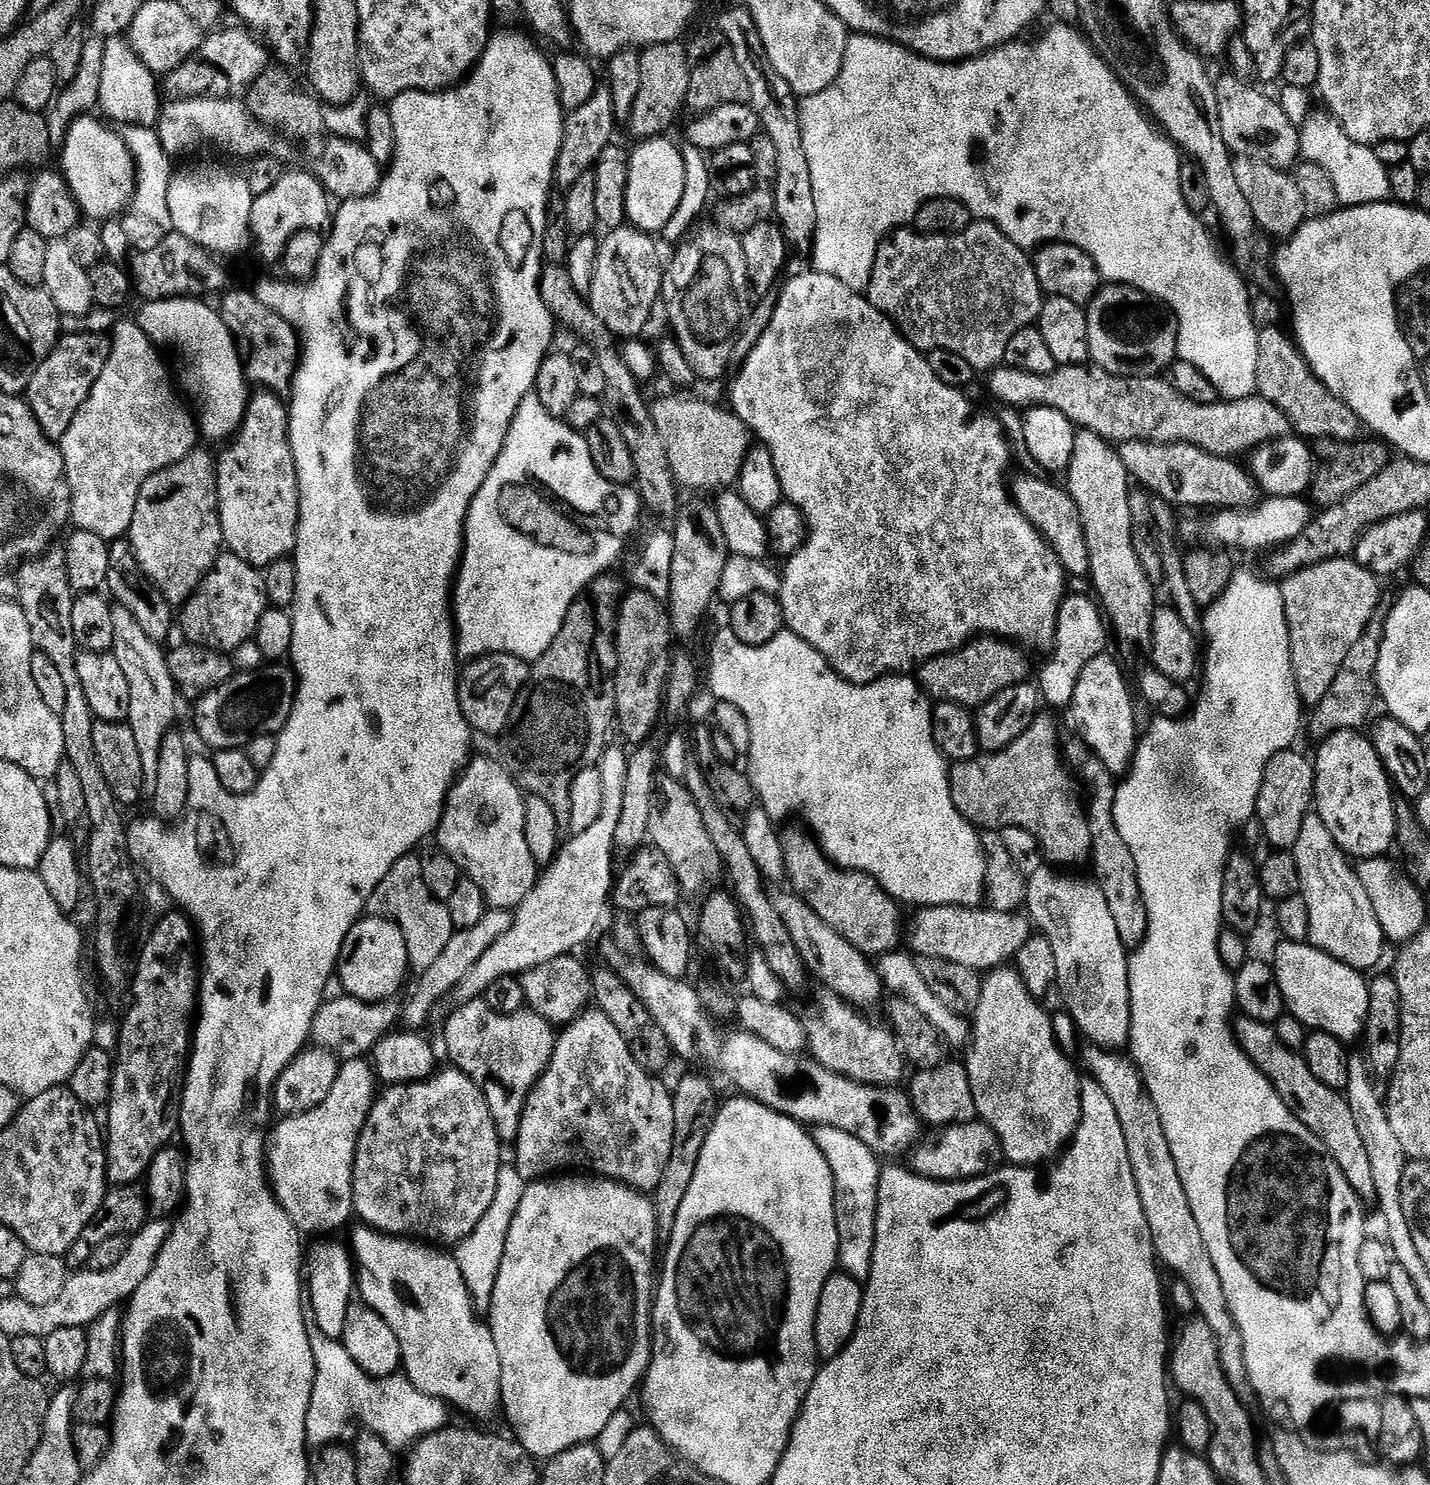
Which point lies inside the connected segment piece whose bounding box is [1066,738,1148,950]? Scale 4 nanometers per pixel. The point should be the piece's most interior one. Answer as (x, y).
(1116, 874)

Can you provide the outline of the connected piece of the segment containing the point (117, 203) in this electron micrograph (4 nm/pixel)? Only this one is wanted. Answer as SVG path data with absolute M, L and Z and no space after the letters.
M93 115L79 117L71 124L60 150L61 173L85 217L117 217L129 207L136 191L136 166L129 148L115 129L106 126Z

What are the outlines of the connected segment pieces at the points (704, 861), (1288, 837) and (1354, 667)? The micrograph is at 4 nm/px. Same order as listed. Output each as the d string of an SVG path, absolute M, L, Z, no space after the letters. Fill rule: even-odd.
M667 774L656 779L657 798L649 817L649 841L666 855L683 893L696 894L712 884L725 871L716 847L704 828L700 811L685 785Z
M1297 750L1276 752L1274 758L1266 766L1266 774L1262 782L1262 790L1258 794L1256 816L1264 827L1264 836L1276 850L1295 849L1298 834L1302 834L1302 826L1313 811L1316 795L1316 769L1313 761L1308 760Z
M1381 606L1370 618L1362 638L1354 642L1350 654L1346 654L1346 662L1342 662L1342 670L1338 670L1338 678L1334 678L1330 691L1322 702L1318 702L1312 709L1312 732L1316 738L1323 738L1335 732L1355 732L1363 729L1369 723L1368 715L1372 707L1378 704L1376 691L1376 667L1382 650L1384 637L1384 620L1388 616L1388 608Z

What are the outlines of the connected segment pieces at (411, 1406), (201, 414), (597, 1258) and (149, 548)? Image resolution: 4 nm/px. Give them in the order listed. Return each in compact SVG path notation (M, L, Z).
M312 1330L309 1331L310 1350L314 1352L314 1366L316 1377L312 1383L312 1397L306 1414L306 1438L309 1449L319 1450L327 1444L335 1444L341 1439L344 1432L344 1424L351 1420L357 1420L367 1431L384 1440L386 1446L393 1450L407 1450L416 1441L426 1434L434 1434L442 1430L449 1423L449 1405L443 1400L422 1394L411 1382L407 1375L397 1374L395 1376L367 1376L360 1367L350 1358L350 1354L344 1348L343 1343L334 1337L327 1337L326 1334Z
M200 298L174 300L150 300L139 305L138 323L152 343L176 348L188 373L184 376L183 391L194 405L198 417L198 432L208 440L224 440L235 437L248 409L250 391L244 381L246 364L232 339L232 331L224 325L219 311Z
M576 1174L573 1180L564 1180L568 1178L545 1178L525 1187L522 1194L522 1202L518 1202L518 1214L514 1214L514 1222L510 1222L510 1234L506 1234L506 1250L502 1254L502 1266L498 1266L498 1282L494 1282L494 1298L492 1304L486 1313L486 1323L488 1329L492 1332L494 1346L498 1346L498 1362L500 1363L500 1403L502 1412L508 1415L508 1424L513 1428L515 1439L525 1448L533 1458L551 1458L570 1450L579 1444L590 1444L600 1440L602 1430L610 1418L614 1417L616 1411L623 1409L631 1398L632 1391L641 1387L645 1372L648 1371L648 1364L652 1361L652 1305L654 1303L654 1277L658 1272L658 1252L656 1256L656 1244L658 1237L656 1235L656 1215L651 1199L645 1193L638 1192L634 1188L628 1188L624 1184L617 1184L615 1180L605 1180L603 1178L585 1178L583 1175Z
M197 450L146 478L126 539L138 558L140 569L169 604L187 604L225 547L218 514L214 456Z

